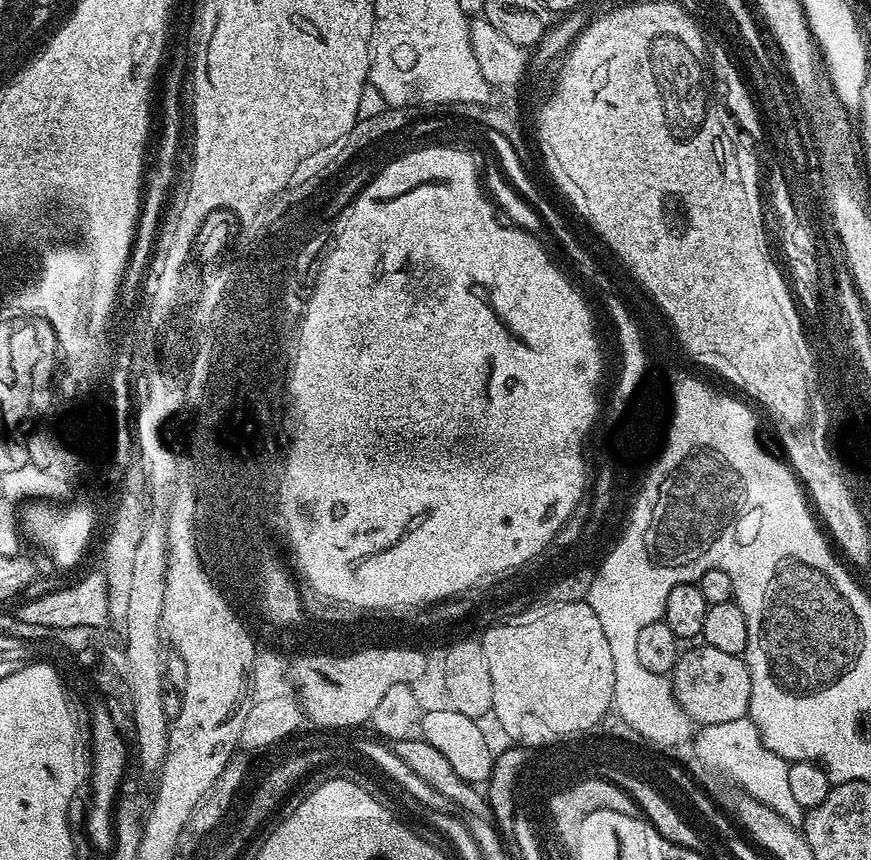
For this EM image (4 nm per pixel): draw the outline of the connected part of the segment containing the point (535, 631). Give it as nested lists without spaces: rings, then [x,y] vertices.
[[[584,600],[572,601],[569,604],[558,605],[541,611],[535,622],[527,624],[515,624],[513,622],[494,623],[485,629],[482,635],[486,663],[490,666],[490,682],[494,682],[494,702],[492,712],[498,716],[498,722],[502,722],[502,730],[510,734],[514,740],[532,740],[532,744],[540,744],[540,740],[552,740],[564,736],[564,732],[572,732],[583,737],[583,728],[591,733],[596,728],[594,721],[600,712],[608,705],[608,692],[612,692],[612,656],[608,656],[608,644],[604,644],[604,632],[600,632],[600,624],[596,624],[596,616],[588,612],[588,608],[580,608]]]

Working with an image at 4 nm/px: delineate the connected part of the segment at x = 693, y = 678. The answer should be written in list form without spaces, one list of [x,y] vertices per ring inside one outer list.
[[[701,643],[700,648],[686,651],[670,673],[672,693],[680,704],[681,712],[692,719],[693,725],[703,726],[742,719],[750,706],[750,670],[743,656],[714,650],[714,646]]]

